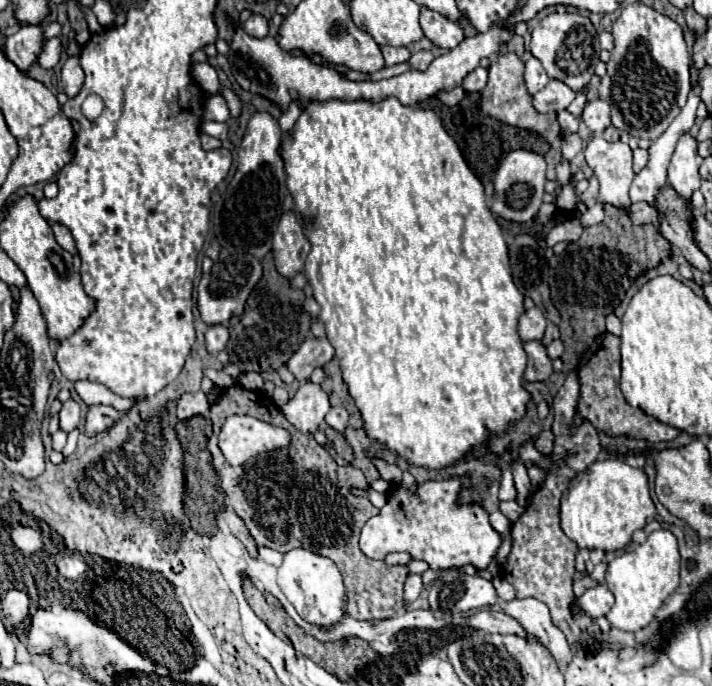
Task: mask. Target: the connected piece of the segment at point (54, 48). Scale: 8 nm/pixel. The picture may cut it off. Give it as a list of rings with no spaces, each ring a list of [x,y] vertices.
[[[57,37],[47,39],[47,41],[43,43],[43,49],[41,49],[39,57],[37,57],[39,67],[43,67],[43,69],[53,69],[53,67],[59,63],[61,53],[63,53],[63,45],[61,45],[61,41],[59,41]]]

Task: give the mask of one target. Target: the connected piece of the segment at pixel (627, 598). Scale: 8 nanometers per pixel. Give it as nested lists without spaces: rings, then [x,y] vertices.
[[[659,529],[651,533],[645,543],[637,545],[635,551],[615,557],[607,565],[605,583],[615,595],[615,605],[605,615],[611,627],[623,631],[639,631],[647,627],[653,621],[655,611],[679,587],[679,549],[675,535]]]

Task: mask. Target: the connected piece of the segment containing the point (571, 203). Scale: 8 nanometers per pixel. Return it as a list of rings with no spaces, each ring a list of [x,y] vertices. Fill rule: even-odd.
[[[573,183],[561,187],[561,191],[559,191],[557,199],[555,199],[555,205],[557,205],[559,209],[563,209],[563,211],[571,211],[571,209],[575,207],[575,203],[577,203],[577,195],[575,195]]]

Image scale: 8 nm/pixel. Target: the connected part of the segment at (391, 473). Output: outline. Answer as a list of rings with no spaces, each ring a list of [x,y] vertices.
[[[375,459],[375,465],[381,473],[381,477],[389,483],[401,483],[401,469],[397,465],[389,465],[383,459]]]

